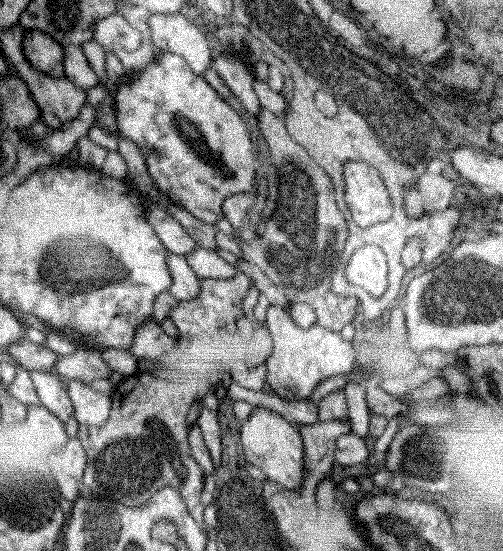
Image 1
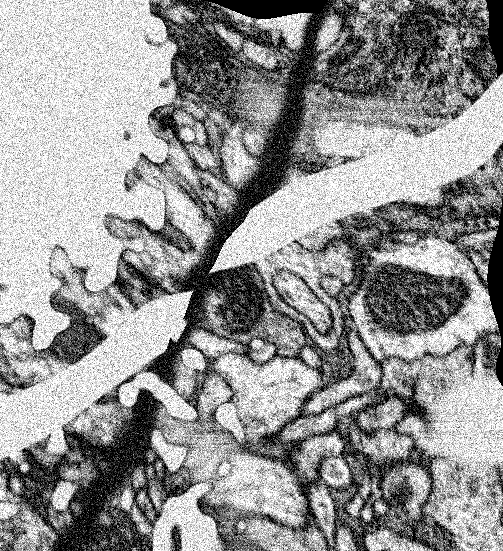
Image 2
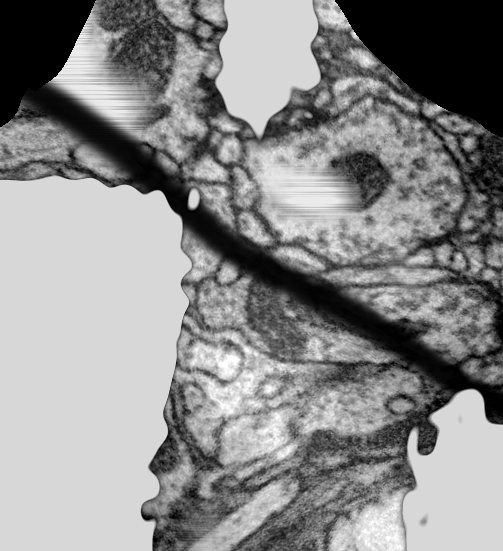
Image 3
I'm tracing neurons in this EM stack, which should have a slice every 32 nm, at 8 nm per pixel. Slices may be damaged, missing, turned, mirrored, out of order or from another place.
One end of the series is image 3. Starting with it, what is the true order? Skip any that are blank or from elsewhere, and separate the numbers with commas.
3, 2, 1

